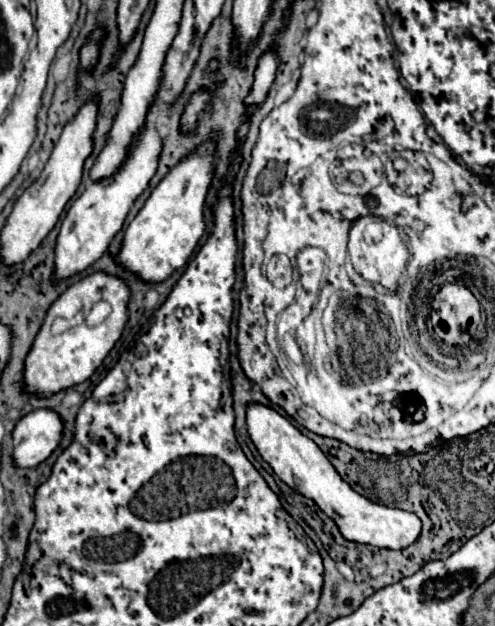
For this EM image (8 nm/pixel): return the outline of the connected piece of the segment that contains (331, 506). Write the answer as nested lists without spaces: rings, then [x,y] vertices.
[[[250,402],[246,408],[246,424],[254,446],[258,448],[260,456],[272,466],[276,476],[302,496],[312,498],[324,510],[324,514],[338,524],[346,540],[390,550],[402,550],[416,542],[422,530],[422,522],[416,514],[374,504],[354,492],[348,484],[344,484],[344,480],[340,480],[338,472],[332,468],[332,464],[328,464],[328,458],[320,452],[320,448],[296,426],[292,426],[286,416],[278,414],[270,406]]]

